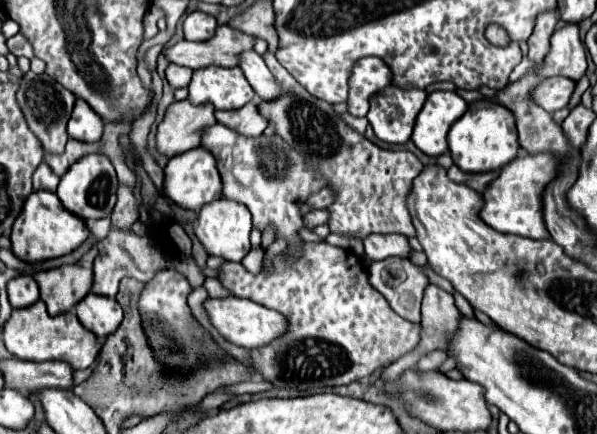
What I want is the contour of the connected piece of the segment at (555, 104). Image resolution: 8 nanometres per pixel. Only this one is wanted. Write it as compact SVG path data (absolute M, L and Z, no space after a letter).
M550 77L550 79L544 79L544 83L536 85L536 91L532 91L532 101L536 101L548 113L554 113L568 105L574 87L576 83L570 79Z

